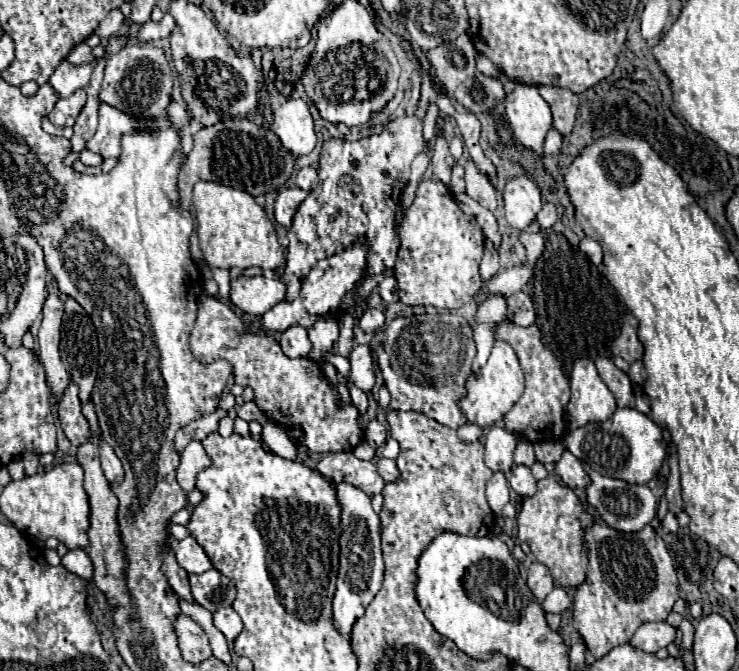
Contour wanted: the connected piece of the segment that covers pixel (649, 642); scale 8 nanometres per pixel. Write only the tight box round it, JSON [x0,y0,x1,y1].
[630,622,676,652]

